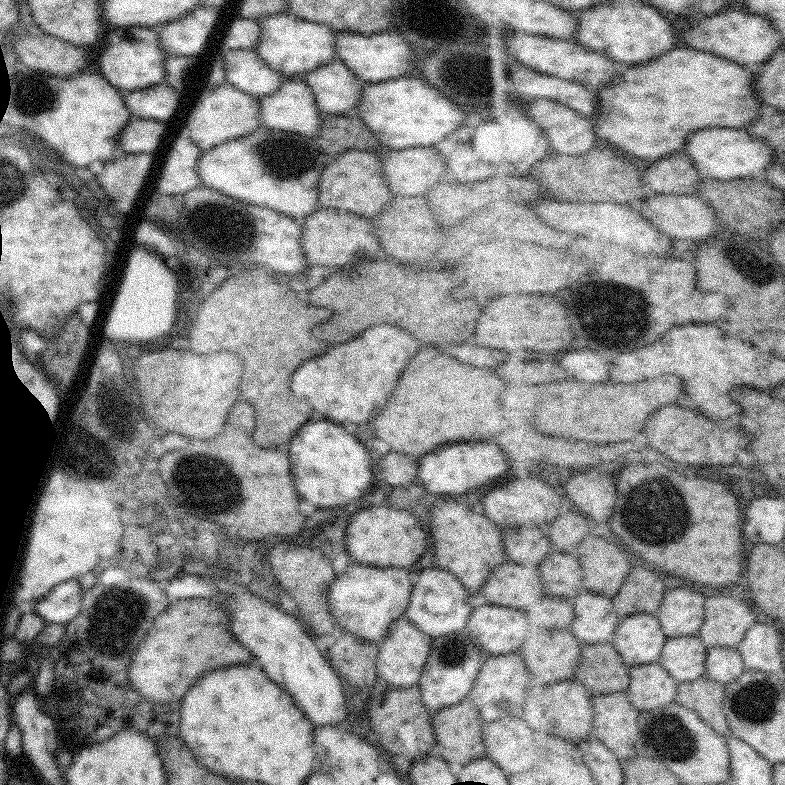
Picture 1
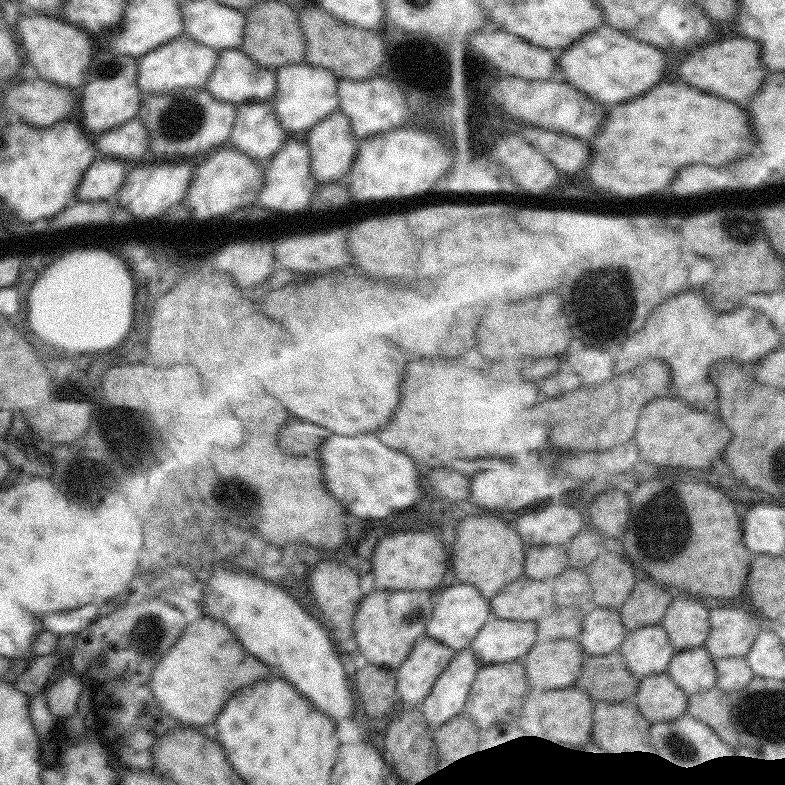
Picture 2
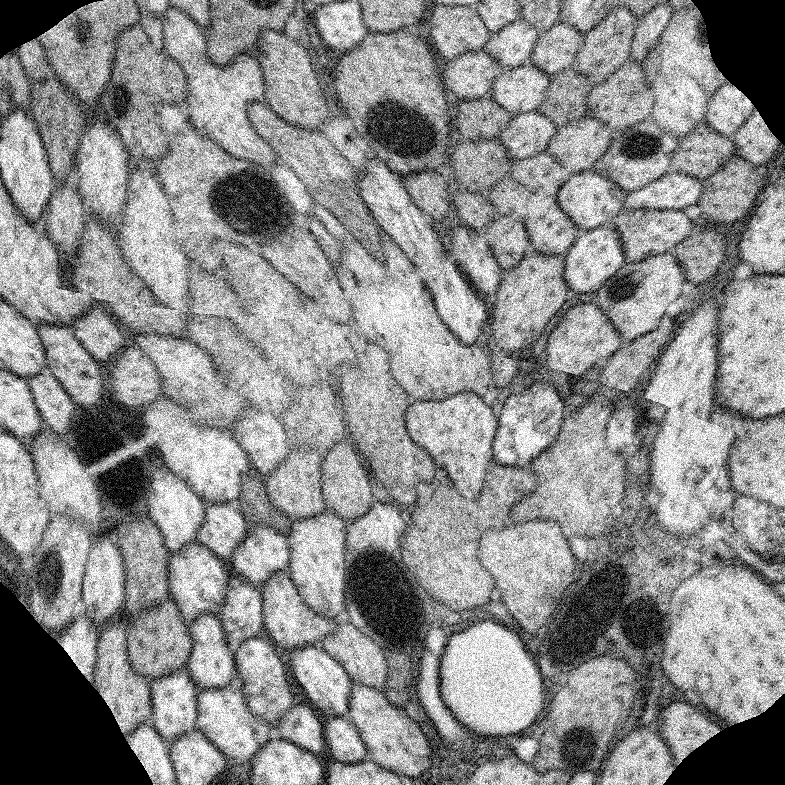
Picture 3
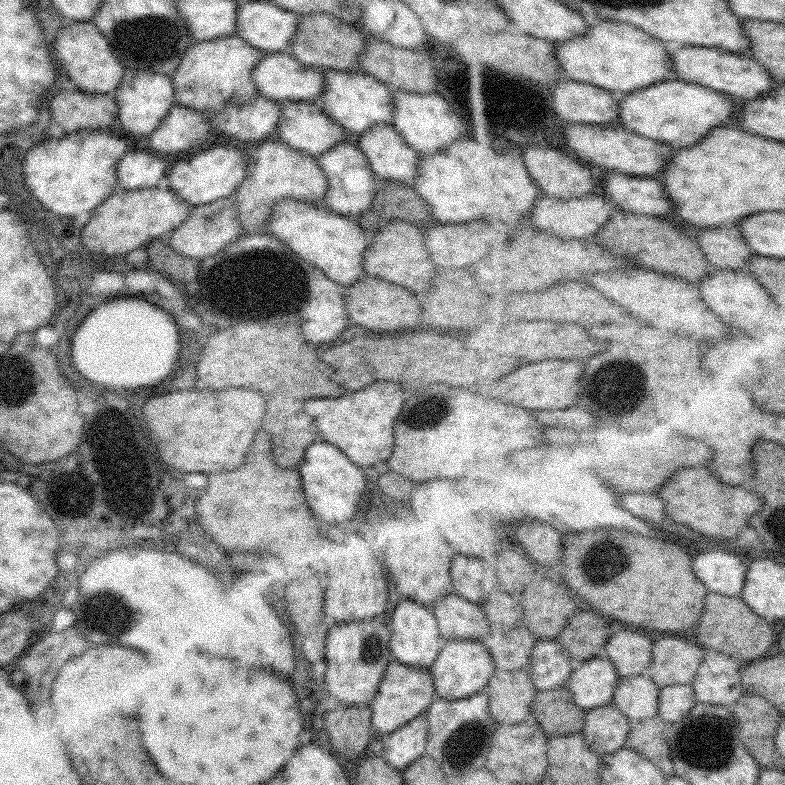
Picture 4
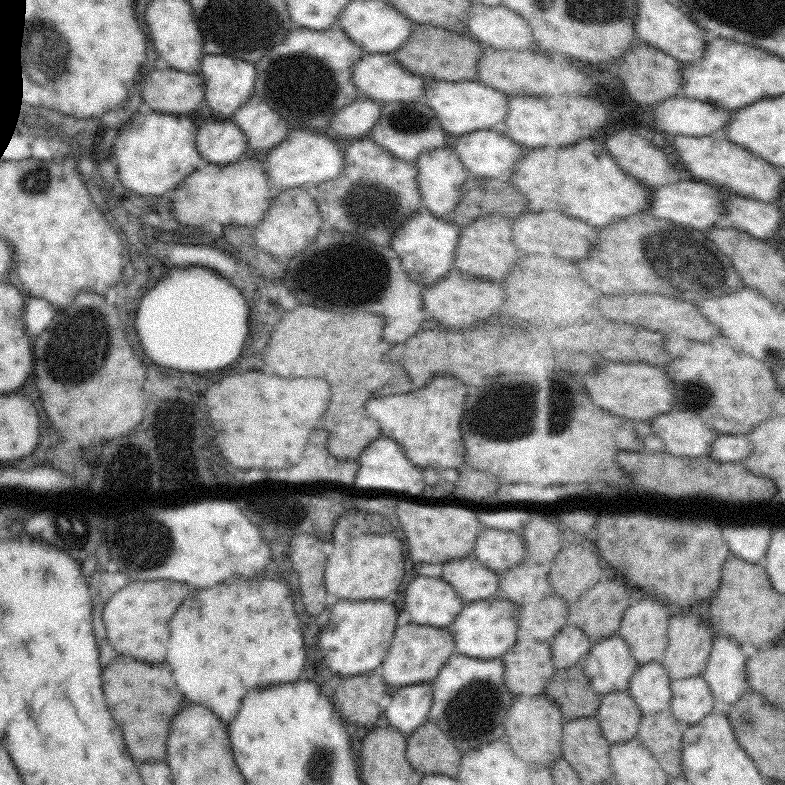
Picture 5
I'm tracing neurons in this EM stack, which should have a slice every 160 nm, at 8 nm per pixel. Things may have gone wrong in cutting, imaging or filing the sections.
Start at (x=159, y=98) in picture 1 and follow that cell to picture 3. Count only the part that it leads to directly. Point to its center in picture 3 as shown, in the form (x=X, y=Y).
(x=301, y=726)

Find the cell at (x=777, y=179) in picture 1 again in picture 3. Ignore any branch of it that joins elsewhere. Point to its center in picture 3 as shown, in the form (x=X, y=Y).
(x=8, y=83)

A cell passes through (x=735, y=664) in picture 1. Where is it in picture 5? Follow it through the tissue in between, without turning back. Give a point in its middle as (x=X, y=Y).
(x=692, y=700)

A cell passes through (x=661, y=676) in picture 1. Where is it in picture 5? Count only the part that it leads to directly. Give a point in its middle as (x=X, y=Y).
(x=620, y=715)

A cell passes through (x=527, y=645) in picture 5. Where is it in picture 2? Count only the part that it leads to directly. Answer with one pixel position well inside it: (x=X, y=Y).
(x=554, y=664)

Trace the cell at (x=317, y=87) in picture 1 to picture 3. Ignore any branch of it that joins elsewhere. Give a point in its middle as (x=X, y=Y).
(x=225, y=526)

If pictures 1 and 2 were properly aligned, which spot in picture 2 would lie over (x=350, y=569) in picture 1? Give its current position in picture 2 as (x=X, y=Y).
(x=379, y=590)

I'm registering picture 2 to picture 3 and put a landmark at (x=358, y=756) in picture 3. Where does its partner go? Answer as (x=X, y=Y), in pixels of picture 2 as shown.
(x=94, y=188)

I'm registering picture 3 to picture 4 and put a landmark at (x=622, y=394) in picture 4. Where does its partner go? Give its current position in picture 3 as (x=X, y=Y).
(x=238, y=186)

